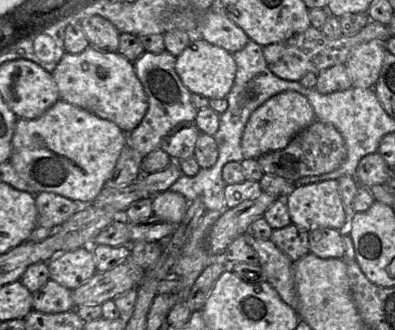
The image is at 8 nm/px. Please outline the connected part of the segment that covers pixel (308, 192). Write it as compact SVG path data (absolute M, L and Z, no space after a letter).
M338 179L308 185L296 185L284 198L291 221L307 231L314 227L334 228L350 234L353 208L345 210Z

